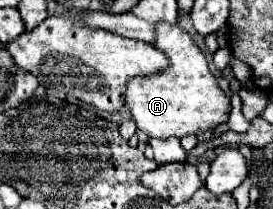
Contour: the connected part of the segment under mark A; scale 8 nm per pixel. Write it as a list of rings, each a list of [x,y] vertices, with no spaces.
[[[158,22],[156,24],[156,40],[152,44],[156,48],[160,48],[160,52],[166,54],[170,66],[166,66],[164,70],[158,70],[156,74],[150,74],[148,78],[130,78],[128,80],[128,86],[124,90],[124,98],[126,98],[126,106],[132,112],[132,118],[136,120],[136,126],[144,134],[148,134],[150,138],[170,138],[170,136],[182,138],[186,134],[198,134],[204,130],[214,130],[220,124],[224,124],[228,120],[228,114],[230,114],[230,100],[220,90],[216,78],[208,70],[208,62],[206,62],[204,54],[194,44],[194,40],[178,24]]]

